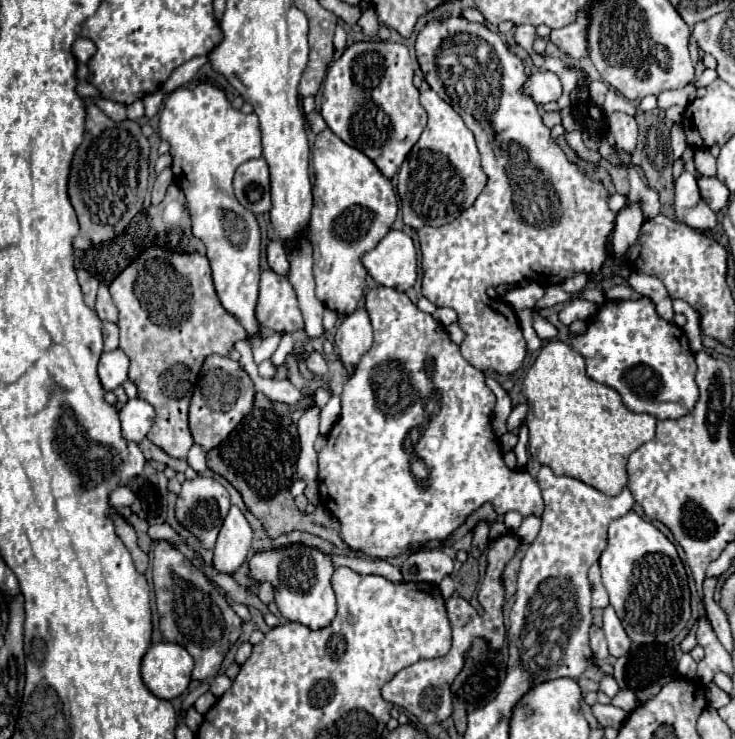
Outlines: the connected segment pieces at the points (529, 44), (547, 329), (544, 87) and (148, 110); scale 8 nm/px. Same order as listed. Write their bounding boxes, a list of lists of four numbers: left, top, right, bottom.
[[515,25,535,51],[533,311,557,339],[523,71,561,105],[143,91,163,119]]

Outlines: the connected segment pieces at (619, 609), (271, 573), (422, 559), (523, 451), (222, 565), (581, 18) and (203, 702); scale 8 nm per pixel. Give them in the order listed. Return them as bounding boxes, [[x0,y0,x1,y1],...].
[[599,511,691,645],[249,545,335,631],[401,549,453,585],[515,423,527,469],[213,507,253,575],[549,9,587,59],[195,691,217,715]]

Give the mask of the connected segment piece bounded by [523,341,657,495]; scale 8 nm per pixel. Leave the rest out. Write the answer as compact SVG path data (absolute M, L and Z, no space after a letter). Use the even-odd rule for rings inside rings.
M549 341L541 347L539 357L529 369L523 381L523 395L527 399L527 427L529 427L529 453L541 465L549 465L557 475L577 477L587 485L593 485L605 495L617 495L627 485L627 457L643 443L655 437L657 419L647 413L629 411L619 393L607 385L601 385L585 375L583 357L563 341Z

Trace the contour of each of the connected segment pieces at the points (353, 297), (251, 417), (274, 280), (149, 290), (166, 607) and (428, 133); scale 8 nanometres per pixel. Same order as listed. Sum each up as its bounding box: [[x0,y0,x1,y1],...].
[[309,129,397,315],[207,409,349,551],[257,269,303,333],[111,249,245,459],[153,541,241,679],[397,89,487,229]]

